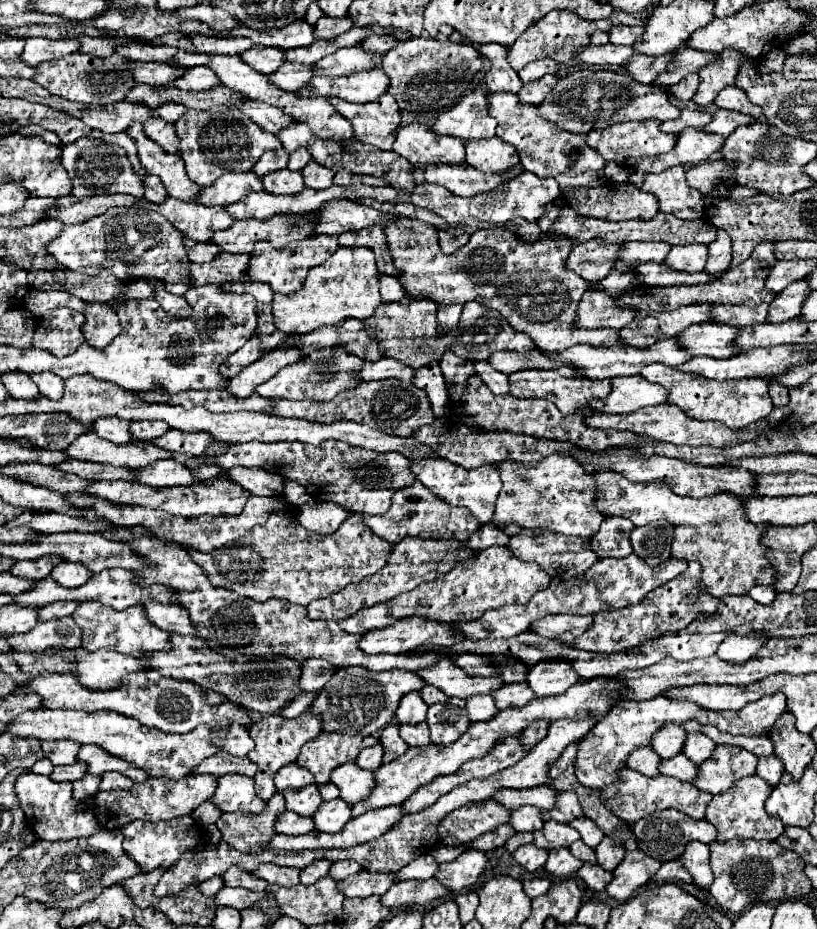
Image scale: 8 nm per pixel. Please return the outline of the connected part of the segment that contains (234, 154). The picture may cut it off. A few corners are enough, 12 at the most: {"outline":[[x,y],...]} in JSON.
{"outline":[[234,106],[186,110],[174,126],[202,188],[282,146]]}

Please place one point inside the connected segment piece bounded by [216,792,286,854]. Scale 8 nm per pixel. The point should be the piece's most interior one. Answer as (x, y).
(248, 832)

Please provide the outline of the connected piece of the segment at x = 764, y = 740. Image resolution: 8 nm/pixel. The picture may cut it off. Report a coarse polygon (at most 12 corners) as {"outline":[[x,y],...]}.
{"outline":[[694,720],[686,732],[702,732],[716,744],[742,746],[758,758],[770,756],[774,746],[768,736],[732,736]]}

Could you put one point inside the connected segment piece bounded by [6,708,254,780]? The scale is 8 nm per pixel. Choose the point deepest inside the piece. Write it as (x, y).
(164, 755)

